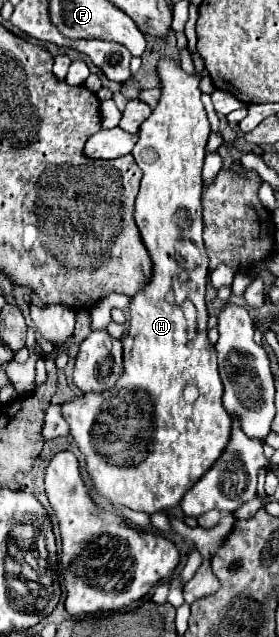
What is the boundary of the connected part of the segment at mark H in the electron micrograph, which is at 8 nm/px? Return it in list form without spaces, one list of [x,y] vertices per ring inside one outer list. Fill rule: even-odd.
[[[173,59],[159,61],[161,75],[161,99],[151,117],[141,125],[139,141],[131,155],[143,171],[141,191],[135,201],[133,217],[137,221],[141,241],[153,261],[153,277],[149,285],[131,299],[131,323],[123,337],[123,363],[125,373],[117,385],[105,393],[87,393],[61,405],[79,451],[87,459],[87,471],[95,489],[115,505],[125,505],[133,511],[155,513],[175,507],[185,491],[189,491],[221,457],[231,437],[231,417],[221,403],[223,385],[217,371],[215,347],[207,341],[207,255],[203,245],[203,219],[201,219],[201,167],[205,159],[205,145],[209,139],[209,121],[201,103],[199,77],[187,75]],[[179,241],[191,241],[203,257],[201,267],[183,269],[175,261],[175,245]],[[183,301],[191,301],[197,309],[197,325],[193,339],[187,339],[185,317],[181,311]]]

